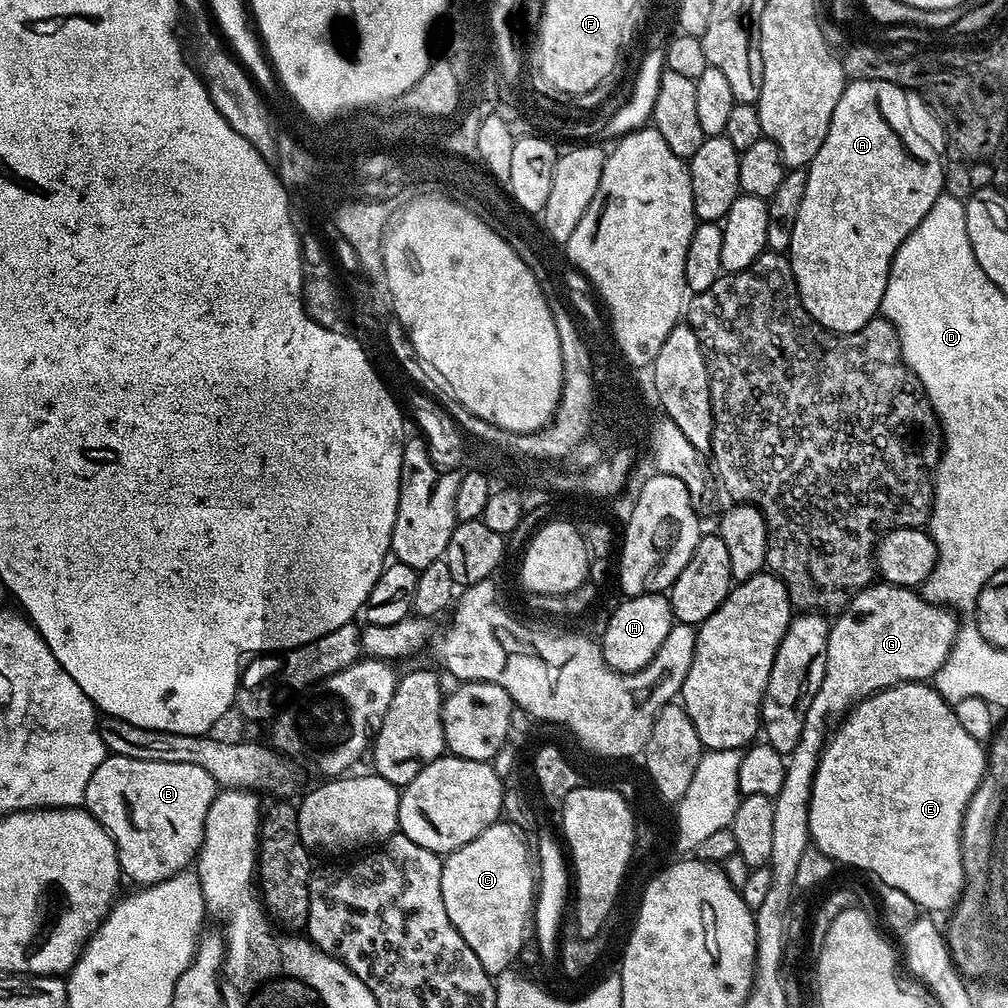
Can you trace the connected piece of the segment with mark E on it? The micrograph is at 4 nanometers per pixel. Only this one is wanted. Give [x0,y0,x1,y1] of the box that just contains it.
[810,682,986,913]

